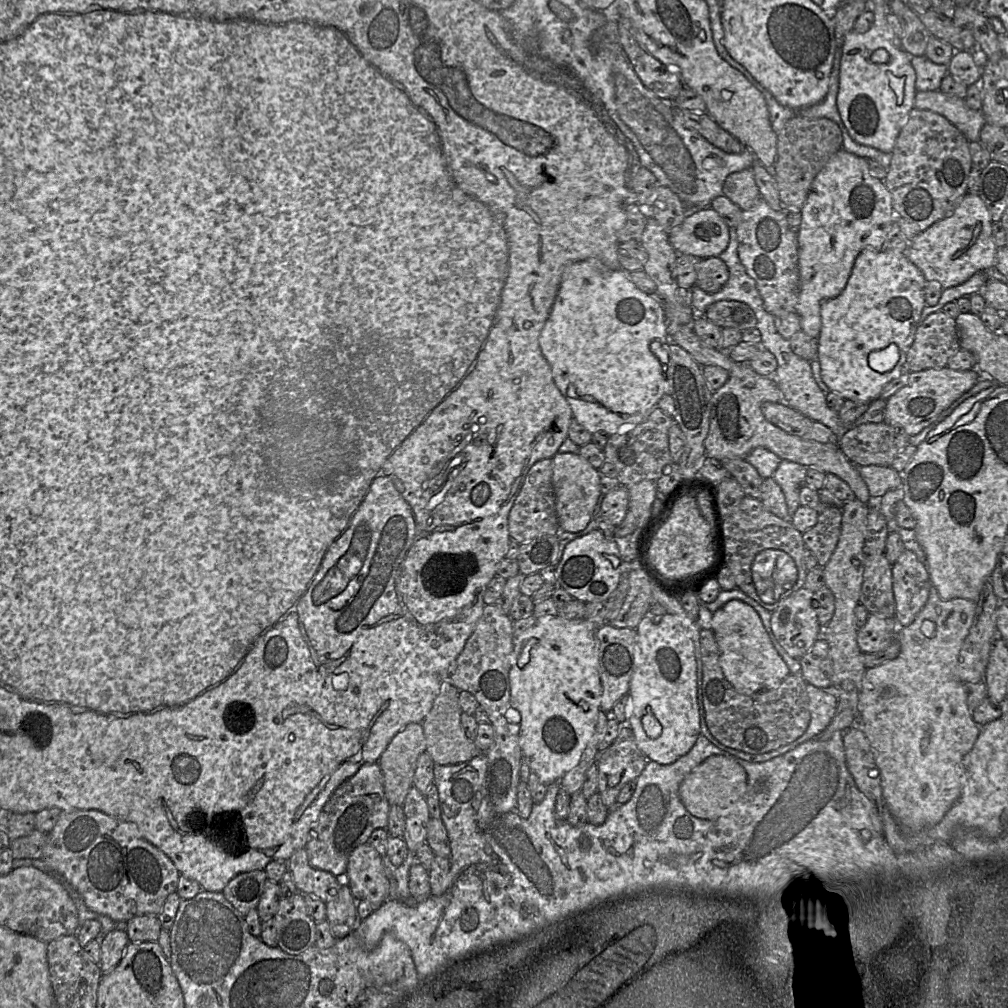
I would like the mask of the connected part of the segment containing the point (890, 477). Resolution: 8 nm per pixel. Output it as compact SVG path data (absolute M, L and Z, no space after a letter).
M856 466L872 499L880 499L889 490L902 486L901 473L885 466Z

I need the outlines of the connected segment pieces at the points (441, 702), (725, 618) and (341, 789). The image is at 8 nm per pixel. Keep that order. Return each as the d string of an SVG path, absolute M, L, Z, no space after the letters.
M449 681L442 682L432 708L422 722L426 740L426 752L434 763L449 765L468 762L481 753L474 741L466 737L460 722L461 714L459 690Z
M732 599L712 615L712 630L719 651L719 664L733 688L743 694L755 694L778 688L790 674L774 648L759 614L743 601Z
M379 763L363 764L352 777L335 789L311 829L305 845L310 865L330 872L337 878L345 878L352 851L367 843L374 830L386 829L389 809Z

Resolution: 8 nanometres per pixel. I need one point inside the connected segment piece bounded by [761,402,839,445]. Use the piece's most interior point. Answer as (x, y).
(790, 420)

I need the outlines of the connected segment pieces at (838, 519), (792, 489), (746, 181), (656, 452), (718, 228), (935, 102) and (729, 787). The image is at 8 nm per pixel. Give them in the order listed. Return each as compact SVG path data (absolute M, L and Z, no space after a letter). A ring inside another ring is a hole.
M827 507L819 513L817 523L802 533L805 547L810 549L817 559L819 567L824 567L834 552L842 524L842 509Z
M781 460L773 475L785 496L788 513L791 517L800 506L799 493L805 485L807 468L809 467L796 462Z
M751 168L729 174L723 194L742 210L751 209L762 198Z
M655 407L648 417L630 432L609 436L603 452L605 459L614 464L620 485L631 487L643 480L656 481L662 476L663 468L673 462L668 441L668 431L673 424L677 424L673 417Z
M697 208L687 213L683 222L668 234L668 239L680 255L716 257L728 246L729 226L713 208Z
M937 91L916 92L917 109L929 110L944 116L955 125L970 142L980 141L980 132L986 123L981 110L969 108L964 99Z
M712 755L694 768L679 786L678 794L685 808L695 817L707 820L728 814L746 796L748 777L736 757Z

